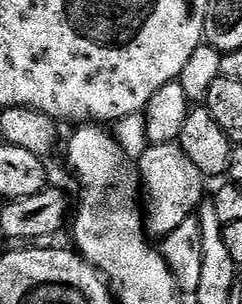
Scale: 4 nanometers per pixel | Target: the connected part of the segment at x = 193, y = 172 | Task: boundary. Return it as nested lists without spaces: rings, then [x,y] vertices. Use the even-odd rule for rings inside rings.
[[[180,143],[149,144],[141,156],[139,180],[145,183],[143,188],[143,219],[145,231],[150,237],[163,238],[176,230],[182,222],[187,222],[198,211],[201,199],[205,196],[207,177],[183,154]]]

